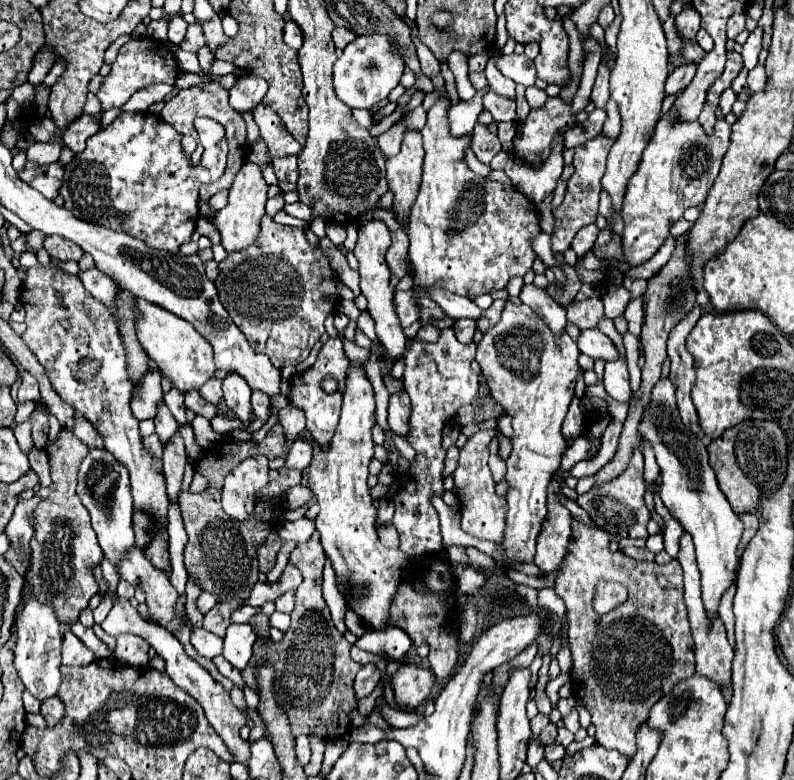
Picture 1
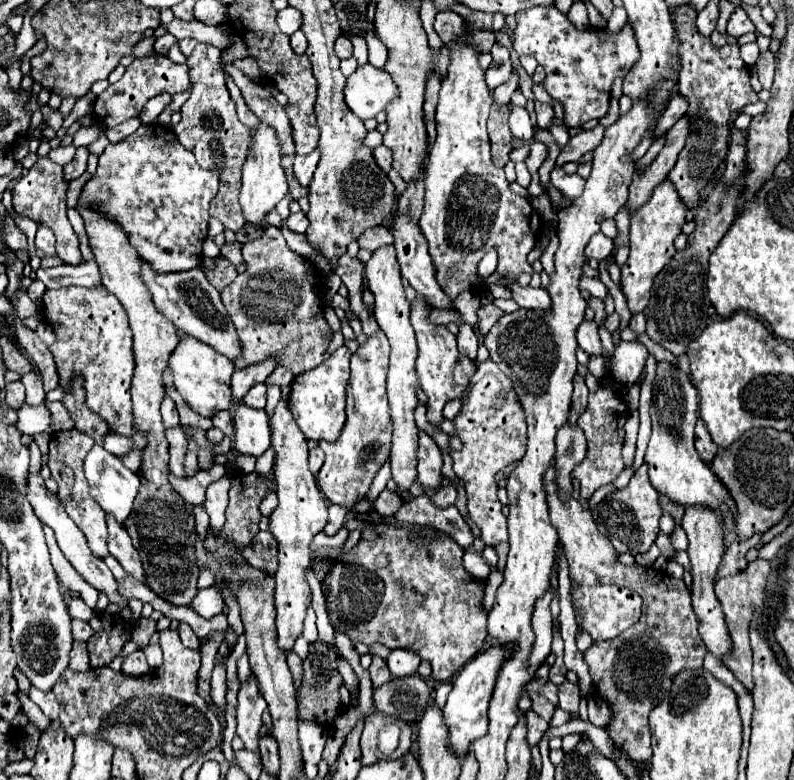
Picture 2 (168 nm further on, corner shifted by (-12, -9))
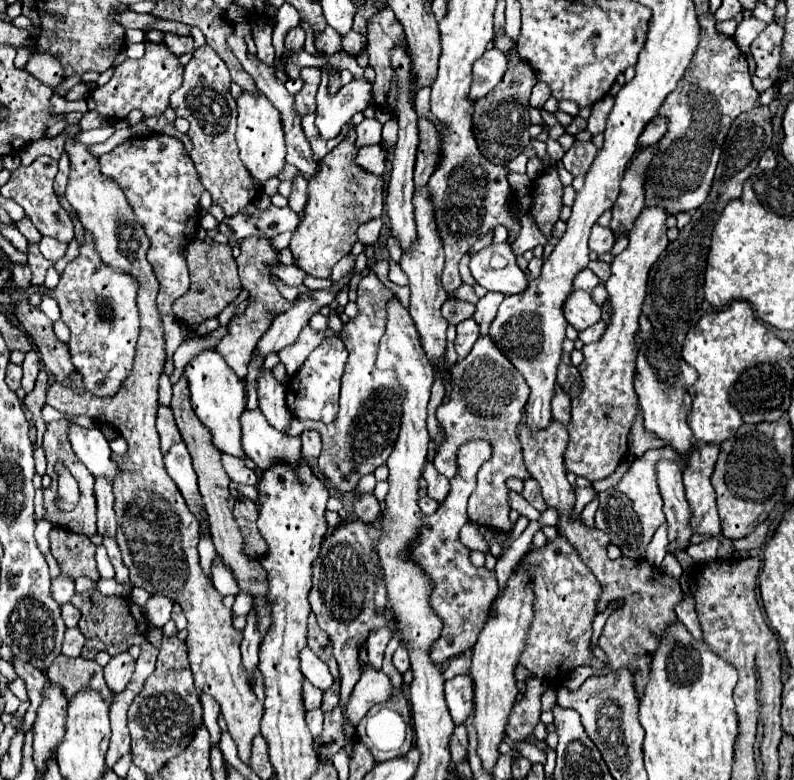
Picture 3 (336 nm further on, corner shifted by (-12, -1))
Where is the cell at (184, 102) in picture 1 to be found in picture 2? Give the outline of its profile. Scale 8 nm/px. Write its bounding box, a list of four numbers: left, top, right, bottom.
[172,44,252,232]

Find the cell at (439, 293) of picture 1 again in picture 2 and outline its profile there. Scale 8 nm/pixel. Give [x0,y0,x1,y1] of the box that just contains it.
[392,216,452,310]

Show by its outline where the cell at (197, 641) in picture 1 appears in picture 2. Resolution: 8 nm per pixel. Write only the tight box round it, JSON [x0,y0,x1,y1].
[178,624,202,650]

